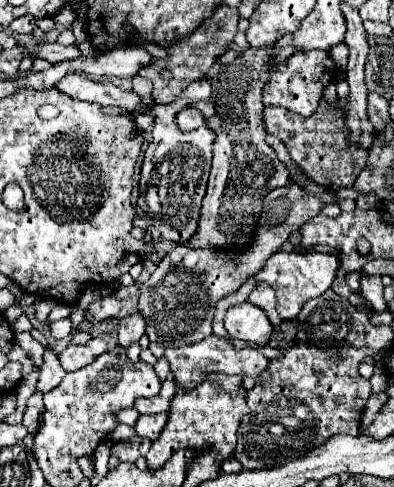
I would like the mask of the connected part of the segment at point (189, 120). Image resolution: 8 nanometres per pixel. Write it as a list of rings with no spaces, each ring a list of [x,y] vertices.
[[[184,108],[182,112],[176,114],[176,124],[182,132],[190,132],[204,126],[204,116],[194,108]]]

